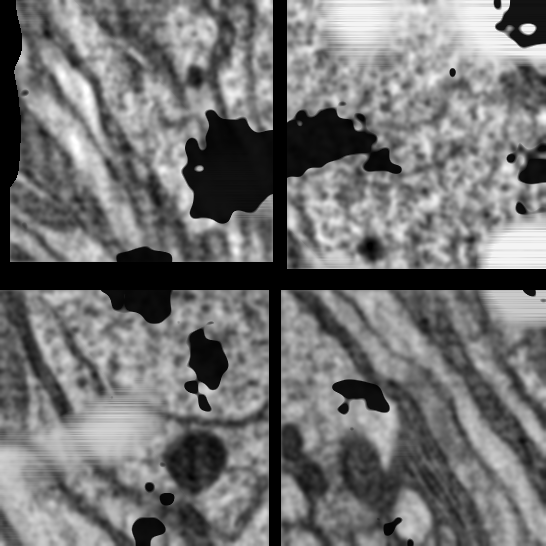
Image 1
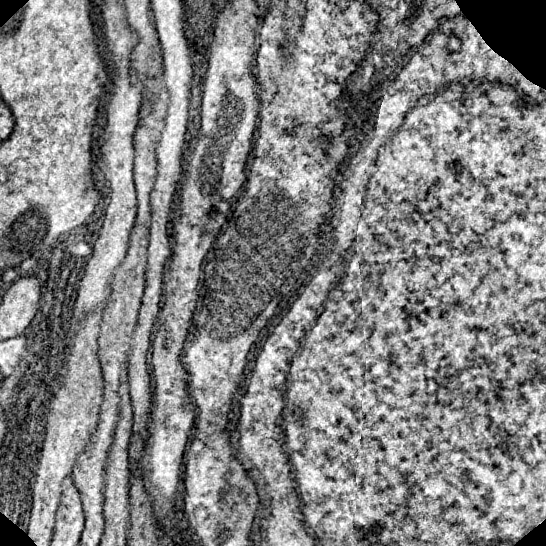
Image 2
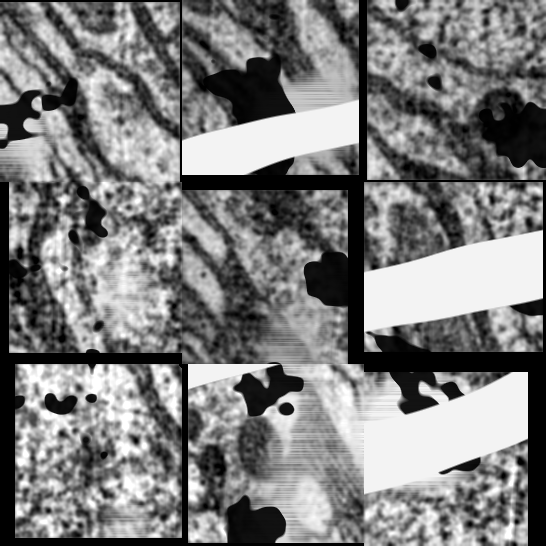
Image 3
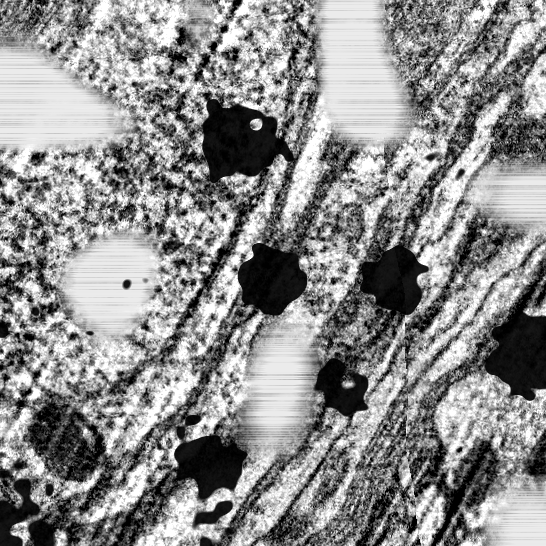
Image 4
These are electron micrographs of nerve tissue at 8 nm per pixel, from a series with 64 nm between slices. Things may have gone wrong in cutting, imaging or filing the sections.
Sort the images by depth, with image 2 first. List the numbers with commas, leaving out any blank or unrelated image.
2, 3, 1, 4

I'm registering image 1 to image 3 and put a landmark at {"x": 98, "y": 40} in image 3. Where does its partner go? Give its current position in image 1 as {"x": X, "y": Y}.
{"x": 12, "y": 416}

